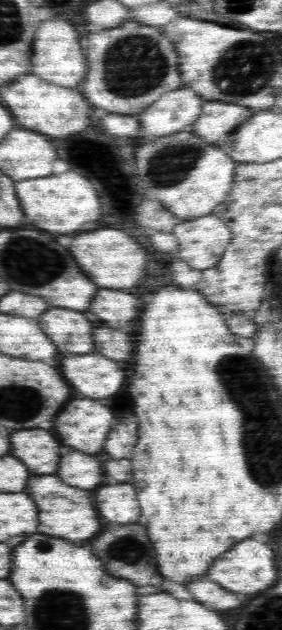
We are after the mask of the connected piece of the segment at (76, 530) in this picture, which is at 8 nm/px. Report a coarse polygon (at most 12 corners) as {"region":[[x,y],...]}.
{"region":[[31,477],[39,531],[83,541],[101,531],[93,493]]}

